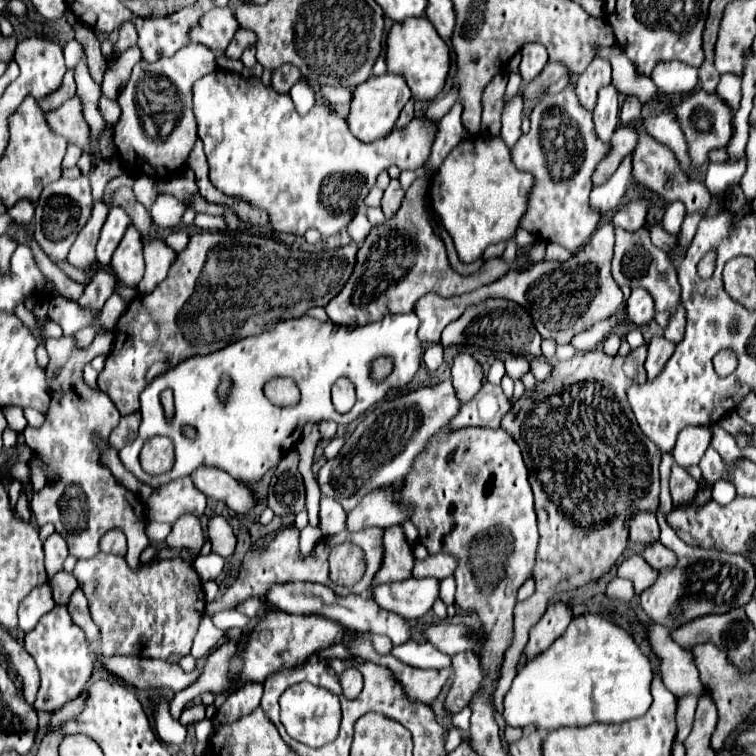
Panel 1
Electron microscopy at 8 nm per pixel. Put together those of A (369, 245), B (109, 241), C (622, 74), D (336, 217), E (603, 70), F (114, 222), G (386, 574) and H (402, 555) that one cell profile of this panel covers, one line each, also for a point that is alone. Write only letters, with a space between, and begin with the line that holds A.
A
B F
C
D
E
G H

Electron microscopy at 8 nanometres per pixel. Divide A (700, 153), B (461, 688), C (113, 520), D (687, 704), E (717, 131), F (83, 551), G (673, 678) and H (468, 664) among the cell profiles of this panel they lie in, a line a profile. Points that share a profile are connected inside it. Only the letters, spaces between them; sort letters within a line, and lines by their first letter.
A E
B H
C F
D
G

